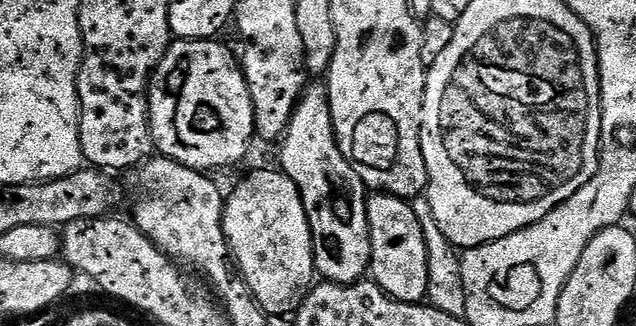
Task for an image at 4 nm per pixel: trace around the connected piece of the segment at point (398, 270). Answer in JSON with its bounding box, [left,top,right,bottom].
[368,192,428,304]

